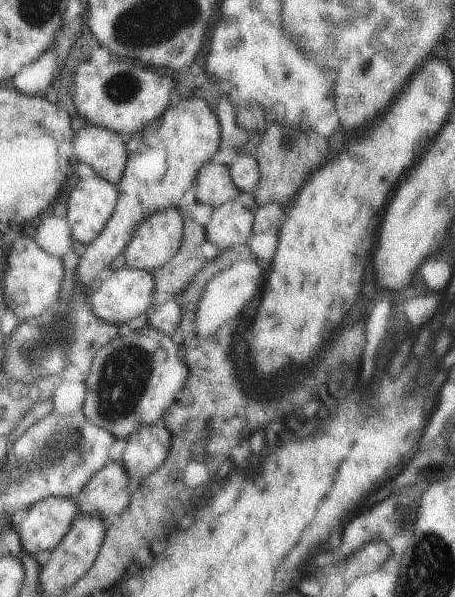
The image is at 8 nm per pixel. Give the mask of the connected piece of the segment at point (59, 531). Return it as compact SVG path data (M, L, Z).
M45 498L30 507L16 526L24 553L44 558L66 536L79 514L73 499Z

